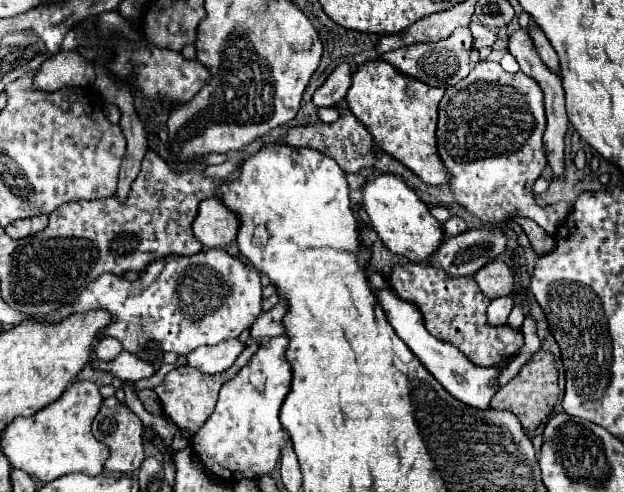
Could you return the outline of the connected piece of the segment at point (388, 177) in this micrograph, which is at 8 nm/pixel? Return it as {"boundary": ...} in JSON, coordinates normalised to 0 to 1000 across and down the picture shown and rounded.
{"boundary":[[[611,352],[598,368],[588,368],[579,384],[579,421],[617,502],[655,530],[681,535],[681,526],[707,498],[707,453],[688,433],[688,421],[665,396],[665,388],[659,388],[659,380],[633,352]]]}

